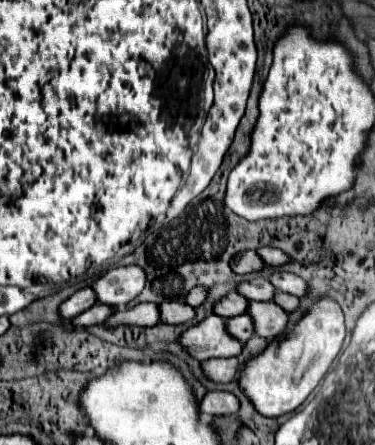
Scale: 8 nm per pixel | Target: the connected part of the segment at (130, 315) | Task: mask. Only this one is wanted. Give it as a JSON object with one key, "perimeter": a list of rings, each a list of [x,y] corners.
{"perimeter":[[[136,304],[134,308],[116,308],[110,320],[102,326],[116,328],[116,326],[154,326],[158,324],[158,304]]]}

